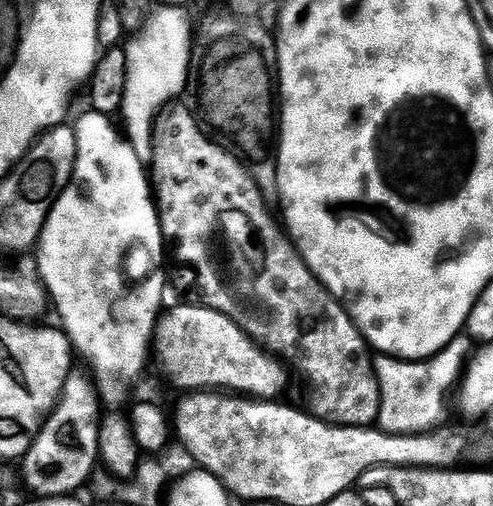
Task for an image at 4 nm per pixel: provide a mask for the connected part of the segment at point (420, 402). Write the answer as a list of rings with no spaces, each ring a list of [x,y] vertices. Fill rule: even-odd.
[[[466,337],[453,339],[445,349],[425,361],[407,361],[379,354],[374,359],[374,372],[382,394],[377,422],[379,430],[388,435],[416,435],[435,430],[446,407],[446,390],[459,382],[471,355],[472,346]],[[436,375],[441,378],[438,384]]]

